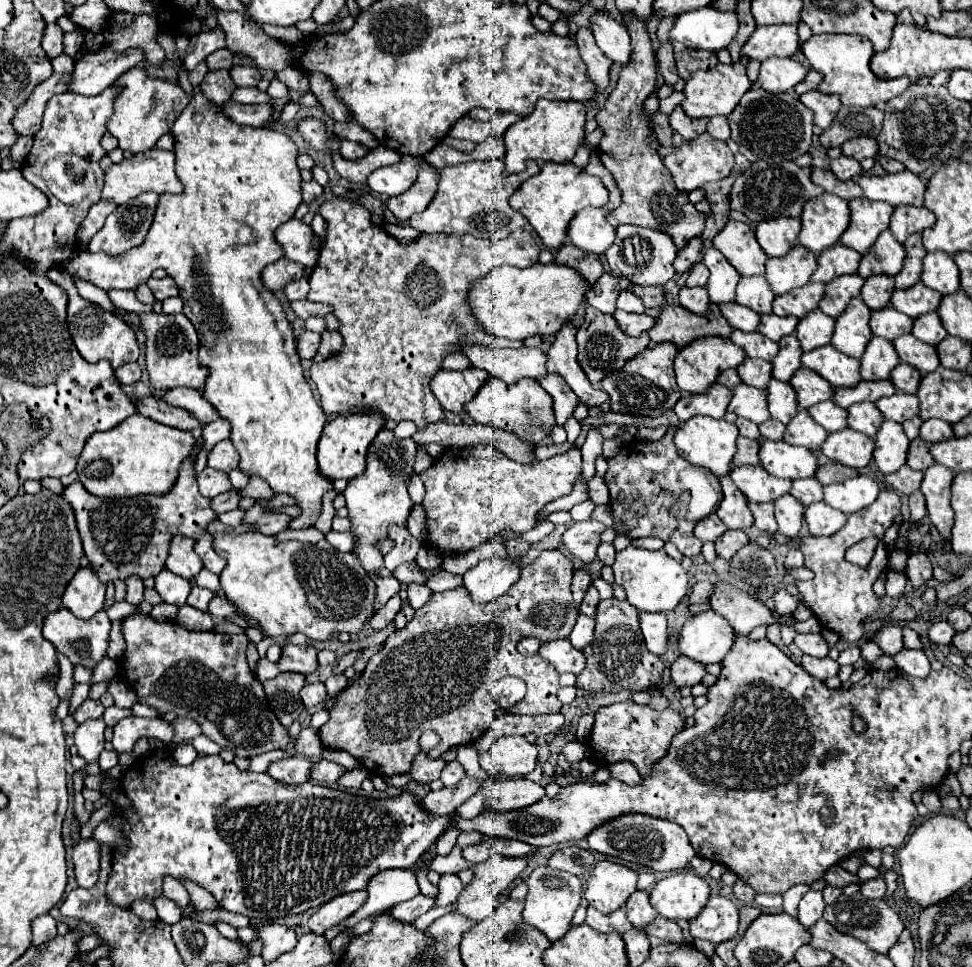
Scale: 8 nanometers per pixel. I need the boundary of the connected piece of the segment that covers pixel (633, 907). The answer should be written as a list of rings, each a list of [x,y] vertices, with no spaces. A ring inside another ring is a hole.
[[[633,892],[625,904],[627,908],[627,918],[629,922],[637,928],[637,930],[643,930],[651,920],[655,920],[657,912],[655,908],[649,904],[649,894],[647,892]]]

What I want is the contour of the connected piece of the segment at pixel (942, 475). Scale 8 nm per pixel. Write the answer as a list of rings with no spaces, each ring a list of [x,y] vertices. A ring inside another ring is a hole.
[[[933,464],[923,472],[923,482],[921,482],[921,492],[927,500],[927,514],[933,522],[933,526],[939,530],[939,534],[949,540],[951,536],[951,526],[953,526],[953,510],[949,502],[949,486],[953,482],[955,474],[941,466]]]

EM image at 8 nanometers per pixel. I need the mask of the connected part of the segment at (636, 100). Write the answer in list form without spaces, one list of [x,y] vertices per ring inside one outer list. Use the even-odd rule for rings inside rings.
[[[629,16],[625,18],[625,26],[631,34],[631,44],[633,44],[631,64],[627,64],[627,68],[621,70],[615,90],[609,94],[603,110],[599,110],[599,114],[595,116],[605,132],[599,144],[599,158],[603,160],[605,168],[611,170],[623,194],[621,206],[607,214],[607,222],[613,228],[621,224],[639,224],[663,230],[671,236],[677,250],[681,250],[691,238],[701,236],[705,228],[705,214],[695,210],[687,194],[675,188],[671,174],[663,166],[663,160],[659,158],[655,146],[645,142],[651,130],[651,120],[643,116],[641,106],[643,100],[655,88],[655,58],[651,50],[651,40],[647,36],[647,24]]]

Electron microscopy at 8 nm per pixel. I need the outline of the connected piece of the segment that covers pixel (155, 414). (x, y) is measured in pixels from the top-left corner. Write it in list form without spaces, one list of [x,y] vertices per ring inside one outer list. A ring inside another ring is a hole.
[[[145,396],[141,400],[137,412],[151,418],[151,420],[155,420],[155,422],[171,426],[171,428],[179,428],[179,430],[195,430],[195,428],[199,428],[199,420],[195,420],[195,416],[191,416],[187,410],[169,406],[165,402],[161,402],[161,400],[155,400],[153,396]]]

